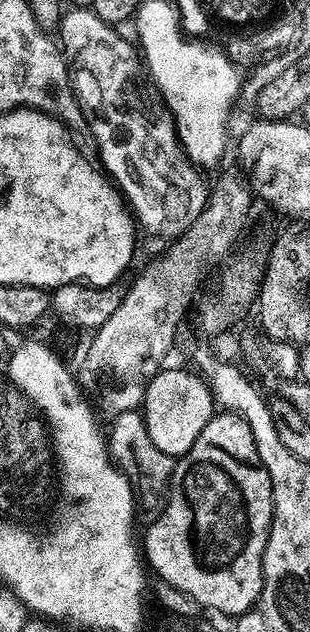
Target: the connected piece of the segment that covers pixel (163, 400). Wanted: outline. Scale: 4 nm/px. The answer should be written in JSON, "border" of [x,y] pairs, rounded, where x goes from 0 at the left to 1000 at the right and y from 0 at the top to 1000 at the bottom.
{"border":[[[526,582],[510,587],[506,595],[477,608],[471,616],[471,633],[465,638],[465,660],[477,687],[490,690],[490,699],[503,703],[503,709],[516,709],[523,715],[552,722],[584,722],[600,718],[619,709],[619,703],[632,703],[632,696],[658,677],[690,660],[697,653],[697,638],[677,625],[677,612],[665,609],[648,595],[600,585],[545,585]]]}

